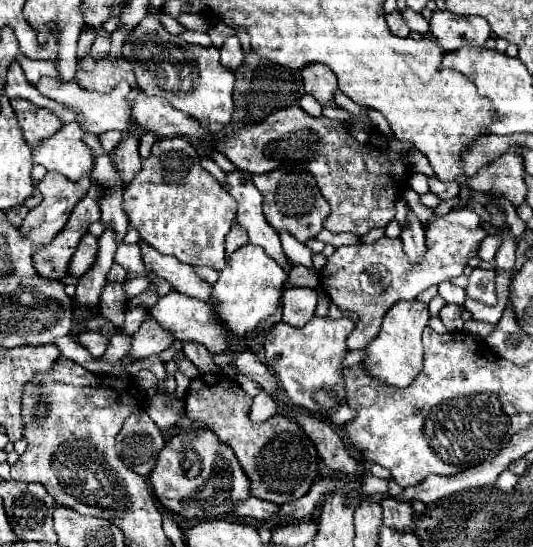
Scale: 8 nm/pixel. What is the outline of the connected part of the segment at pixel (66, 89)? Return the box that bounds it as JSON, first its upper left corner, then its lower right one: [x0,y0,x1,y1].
[37,78,137,136]

